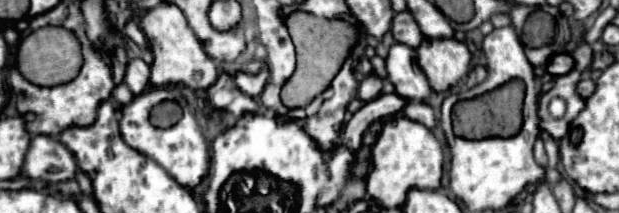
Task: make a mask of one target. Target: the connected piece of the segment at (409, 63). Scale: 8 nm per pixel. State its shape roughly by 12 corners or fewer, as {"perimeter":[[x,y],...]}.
{"perimeter":[[393,44],[387,74],[405,100],[425,100],[431,86],[415,50]]}

